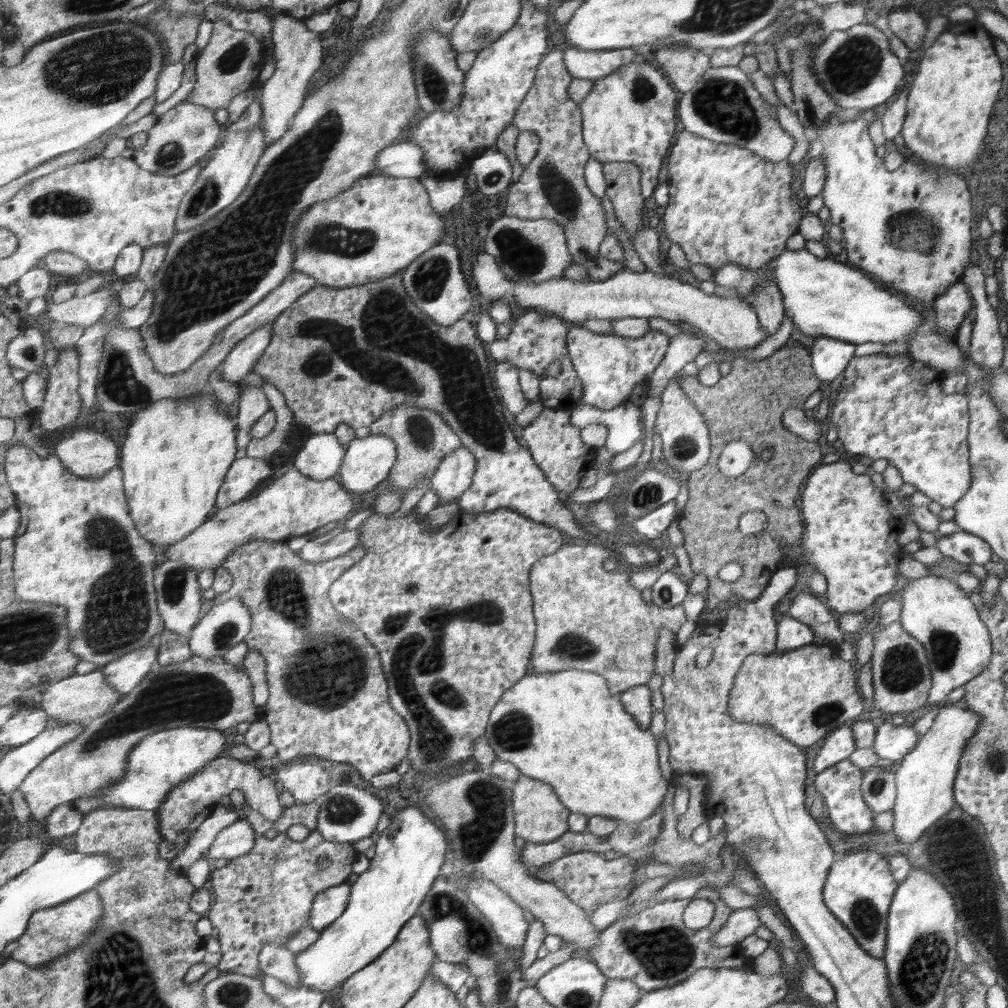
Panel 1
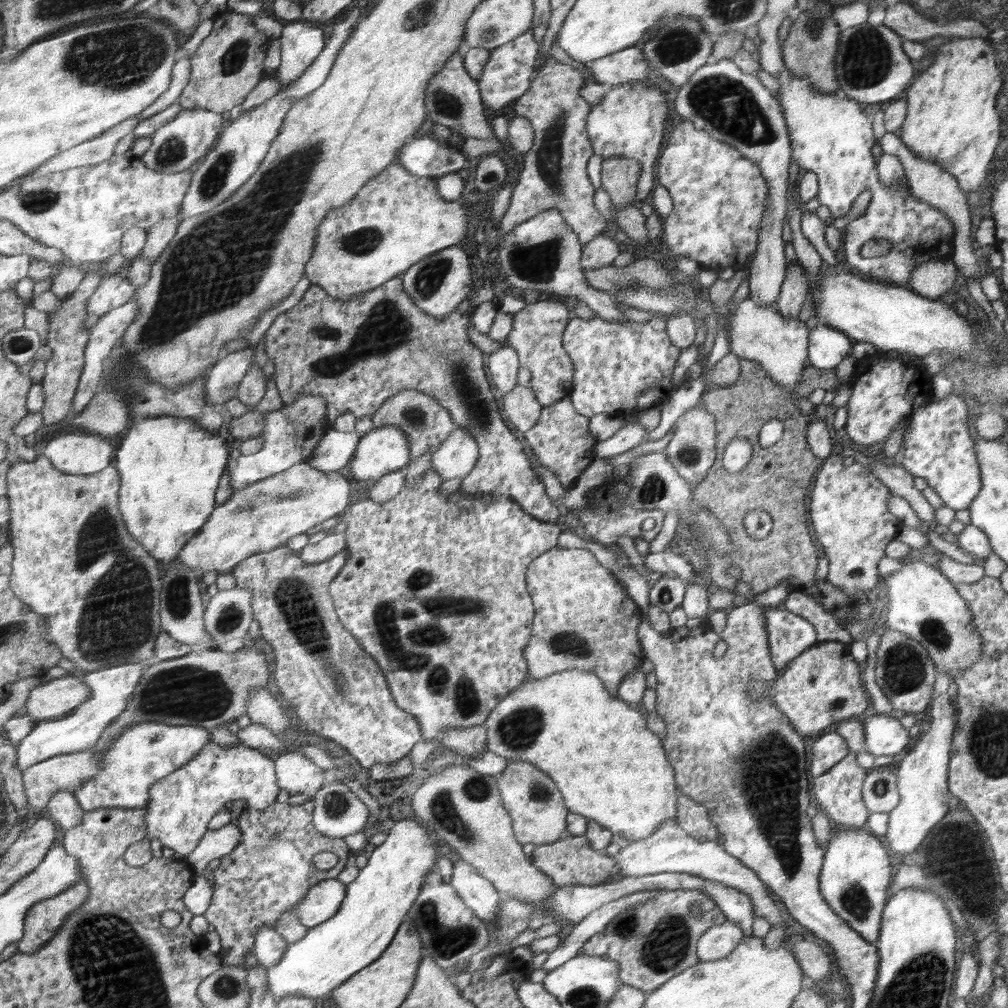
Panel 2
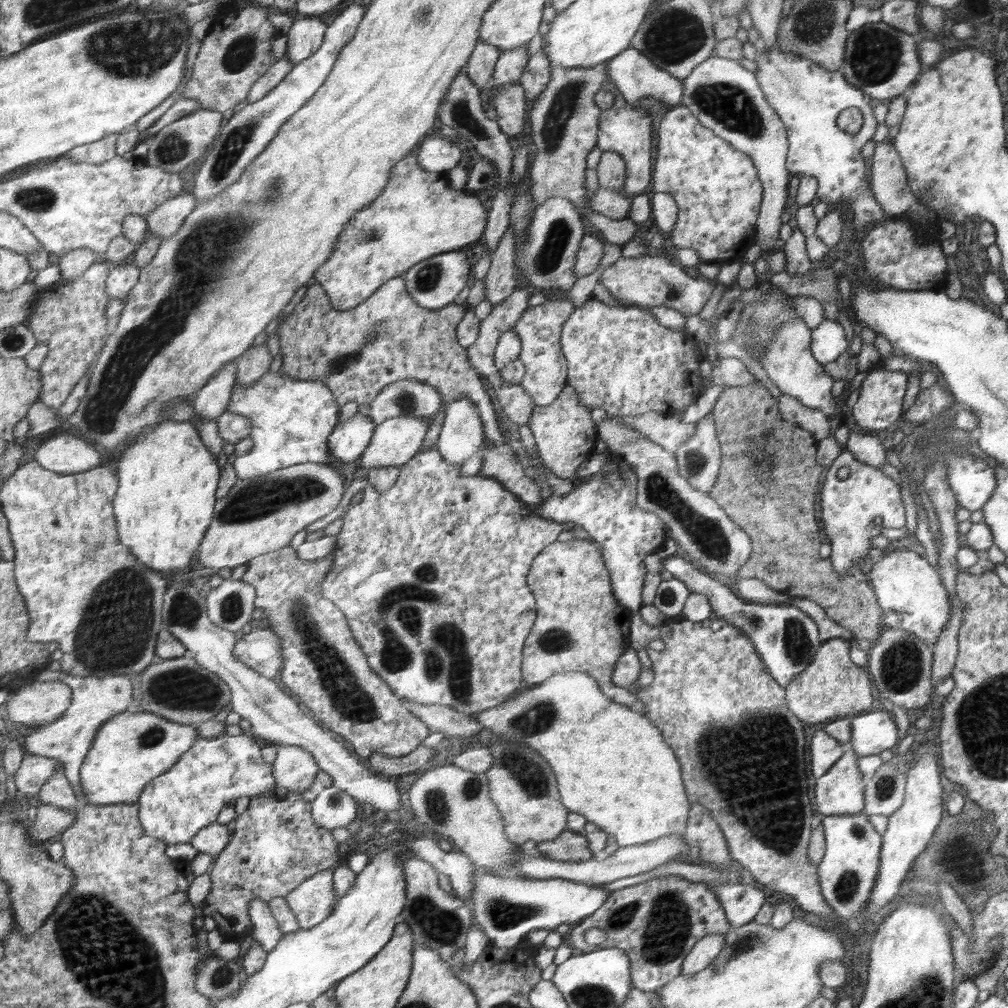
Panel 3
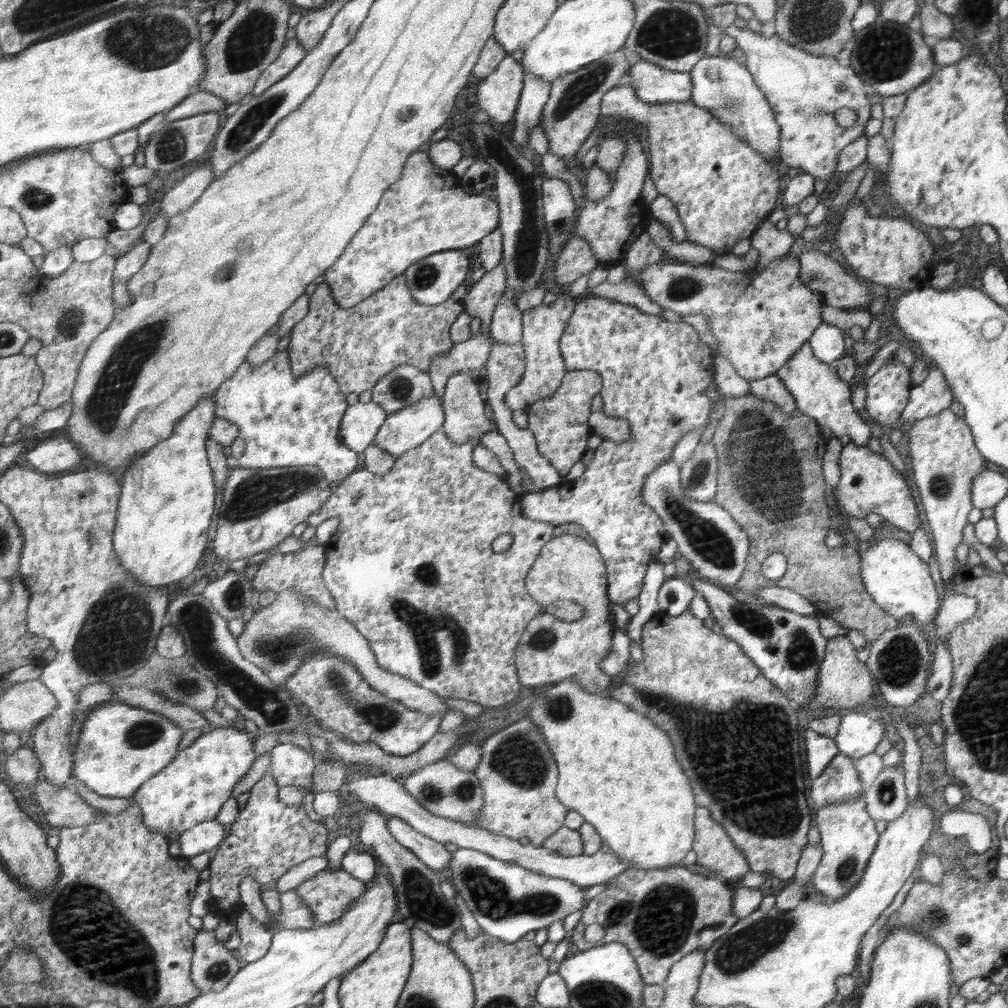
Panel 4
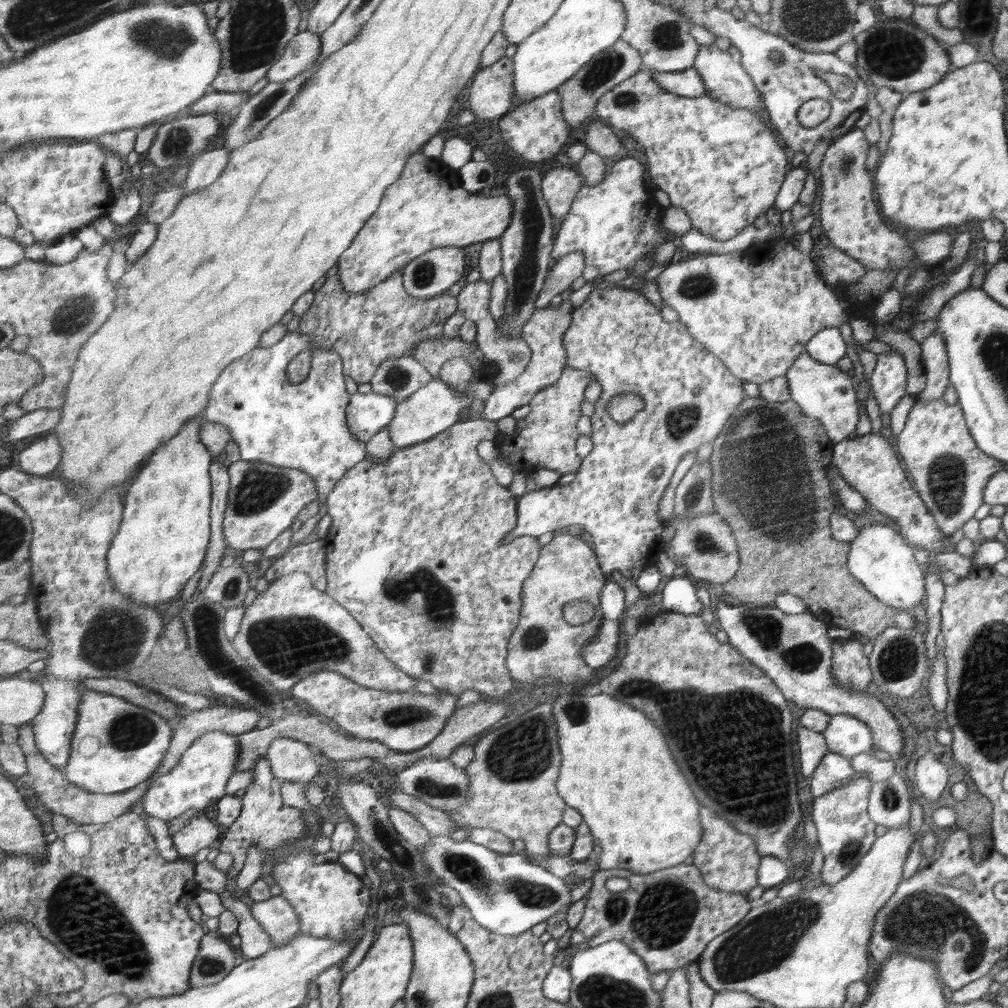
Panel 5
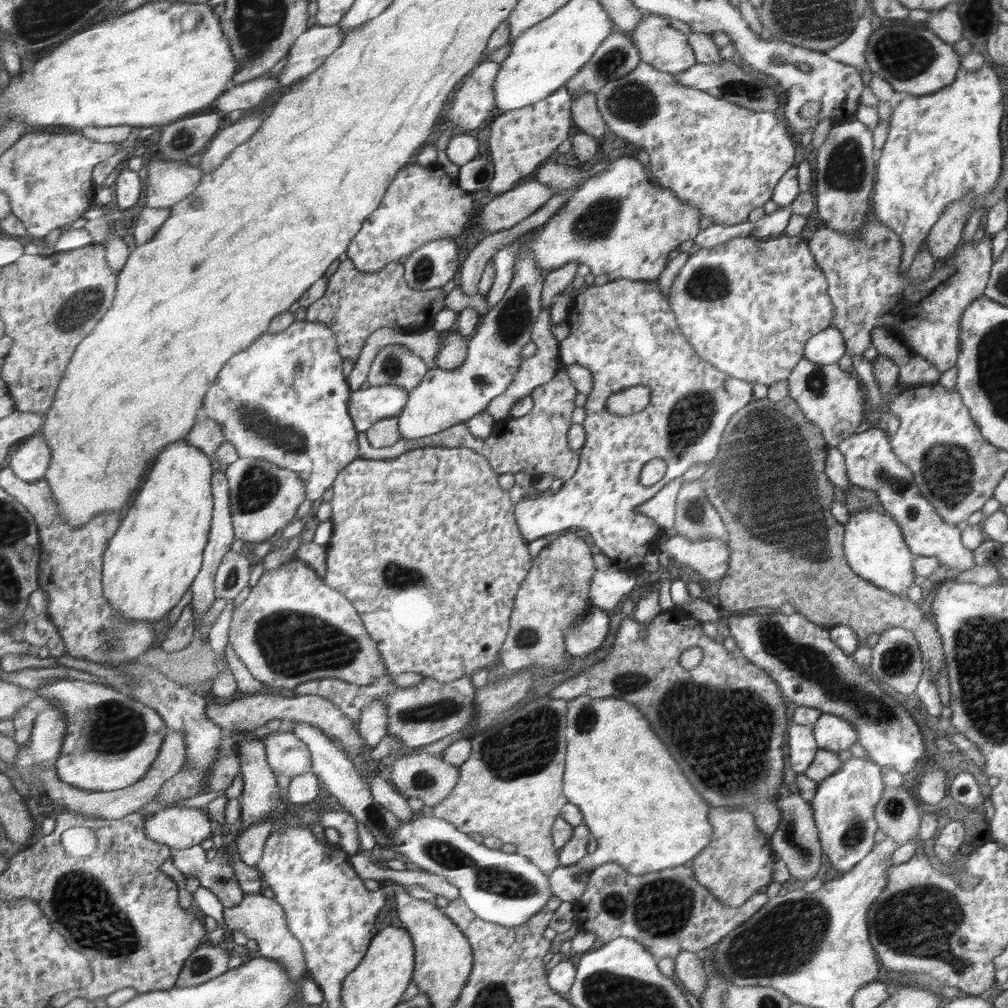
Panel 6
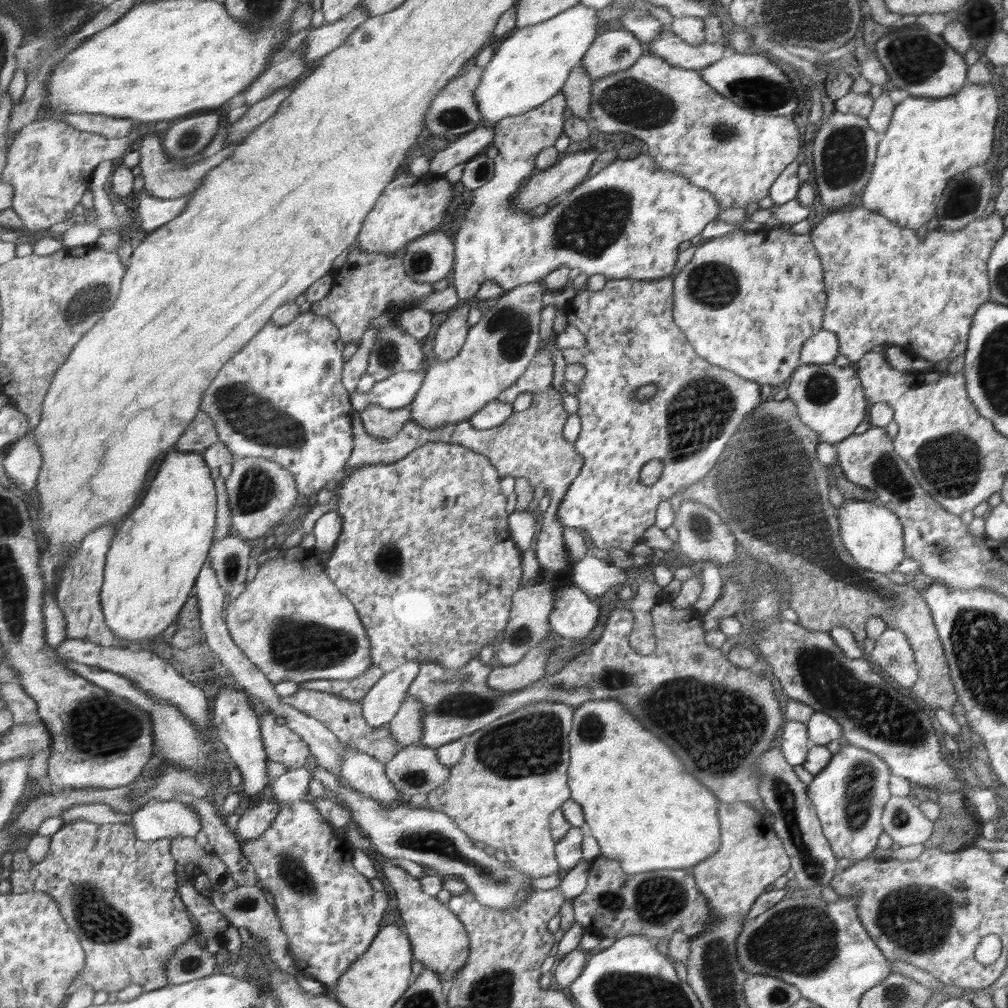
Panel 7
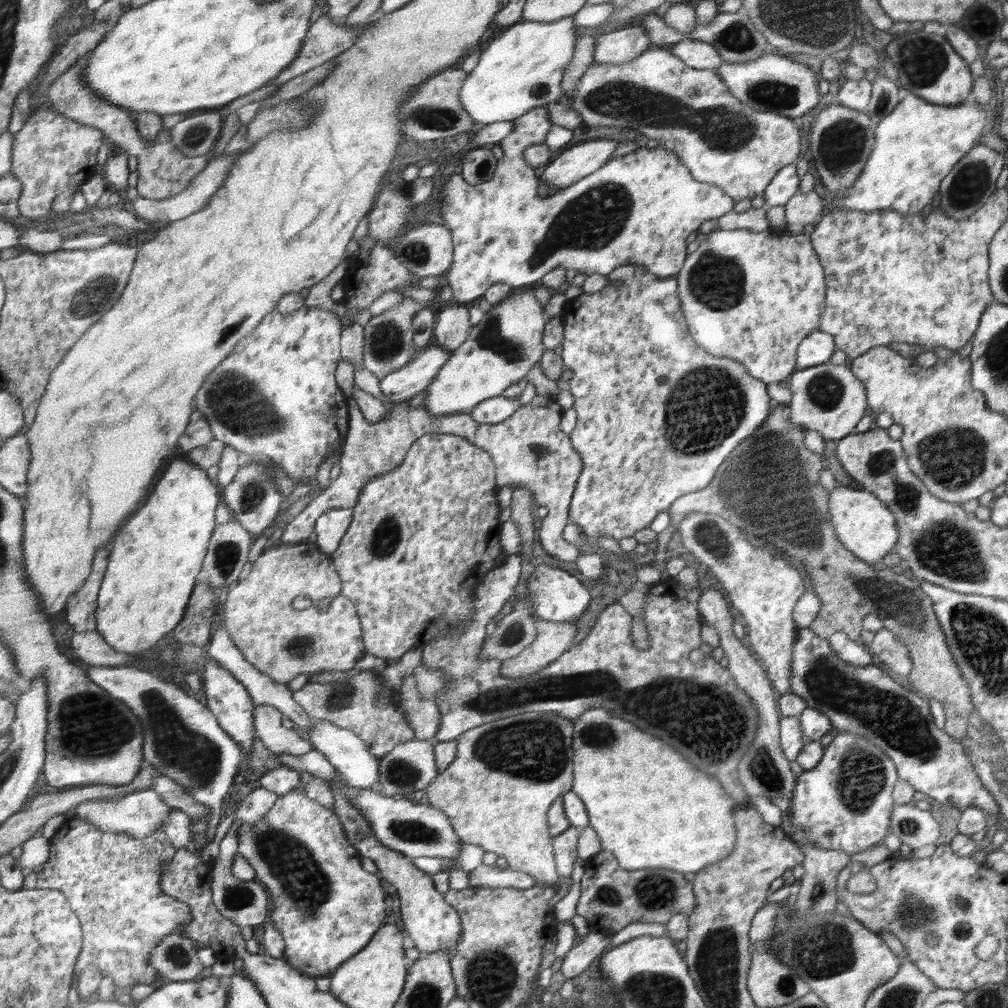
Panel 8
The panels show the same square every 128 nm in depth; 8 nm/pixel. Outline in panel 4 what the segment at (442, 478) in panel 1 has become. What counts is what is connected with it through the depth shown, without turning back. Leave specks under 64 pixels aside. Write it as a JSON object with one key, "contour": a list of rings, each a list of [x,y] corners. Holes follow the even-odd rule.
{"contour":[[[460,371],[452,375],[446,383],[443,396],[445,422],[442,430],[447,432],[456,444],[462,445],[482,433],[491,431],[489,407],[483,395],[482,384],[474,373],[468,371]]]}

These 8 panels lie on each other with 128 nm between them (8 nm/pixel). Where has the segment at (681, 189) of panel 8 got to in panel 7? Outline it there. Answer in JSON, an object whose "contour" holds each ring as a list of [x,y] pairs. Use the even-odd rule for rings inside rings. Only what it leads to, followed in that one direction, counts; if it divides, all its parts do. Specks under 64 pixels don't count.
{"contour":[[[562,90],[556,97],[552,98],[545,105],[537,106],[535,109],[529,110],[527,113],[519,114],[516,117],[506,117],[503,120],[495,123],[494,138],[491,142],[492,145],[496,146],[498,149],[498,154],[493,160],[495,166],[495,173],[493,177],[486,183],[476,188],[475,190],[462,190],[465,200],[468,201],[468,212],[466,217],[460,221],[460,228],[456,234],[456,261],[455,269],[453,270],[452,279],[450,279],[450,284],[453,285],[457,293],[458,302],[464,302],[465,300],[476,301],[477,294],[479,293],[482,284],[488,281],[494,281],[496,284],[500,285],[500,288],[505,292],[510,289],[514,289],[515,286],[528,284],[529,282],[534,282],[544,278],[547,274],[554,272],[560,267],[570,267],[580,268],[581,272],[587,275],[593,274],[603,274],[609,279],[620,279],[620,278],[634,278],[634,279],[660,279],[660,276],[668,276],[672,272],[672,268],[676,266],[676,258],[678,258],[678,246],[694,236],[698,236],[700,232],[706,228],[708,222],[712,222],[714,218],[717,218],[718,214],[723,211],[722,205],[715,195],[711,193],[710,190],[704,190],[694,183],[690,182],[689,179],[684,174],[678,174],[677,172],[672,172],[671,170],[663,170],[662,167],[655,162],[655,159],[648,155],[647,153],[640,153],[635,158],[632,159],[616,159],[612,161],[610,165],[601,169],[597,174],[594,174],[589,179],[582,181],[578,186],[576,186],[564,200],[557,199],[542,216],[536,215],[533,210],[523,210],[523,208],[515,208],[515,198],[520,194],[522,187],[526,185],[526,182],[530,180],[528,177],[529,171],[535,168],[535,157],[537,153],[543,151],[544,148],[550,148],[555,146],[557,138],[563,133],[563,124],[565,117],[568,113],[566,100],[564,100],[564,94]]]}

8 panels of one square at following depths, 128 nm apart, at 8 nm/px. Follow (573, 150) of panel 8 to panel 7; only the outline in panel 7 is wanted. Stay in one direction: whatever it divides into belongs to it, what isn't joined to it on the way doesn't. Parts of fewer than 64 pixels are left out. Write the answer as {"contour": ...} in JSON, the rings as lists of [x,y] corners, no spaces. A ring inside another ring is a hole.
{"contour":[[[596,149],[563,154],[552,168],[531,176],[530,180],[520,190],[518,197],[515,198],[515,208],[533,210],[533,208],[540,206],[540,204],[554,203],[563,192],[570,192],[570,190],[576,187],[578,182],[584,180],[586,173],[590,170],[591,165],[594,164],[598,154]]]}

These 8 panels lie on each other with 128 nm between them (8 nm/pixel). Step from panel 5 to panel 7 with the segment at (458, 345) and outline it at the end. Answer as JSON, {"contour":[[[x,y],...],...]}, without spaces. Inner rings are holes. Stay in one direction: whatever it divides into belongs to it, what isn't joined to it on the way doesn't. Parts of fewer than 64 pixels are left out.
{"contour":[[[377,325],[370,328],[360,339],[358,350],[348,359],[347,365],[344,366],[343,385],[350,394],[356,390],[356,384],[363,374],[366,374],[366,364],[370,359],[372,347],[376,343],[376,335],[378,335]]]}

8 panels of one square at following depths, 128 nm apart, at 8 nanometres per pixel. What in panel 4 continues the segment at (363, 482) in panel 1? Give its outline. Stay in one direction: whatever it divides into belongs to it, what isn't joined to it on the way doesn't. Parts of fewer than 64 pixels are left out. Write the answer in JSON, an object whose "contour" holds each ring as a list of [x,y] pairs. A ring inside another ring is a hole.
{"contour":[[[433,394],[388,416],[373,444],[396,458],[423,445],[444,422],[443,403]]]}

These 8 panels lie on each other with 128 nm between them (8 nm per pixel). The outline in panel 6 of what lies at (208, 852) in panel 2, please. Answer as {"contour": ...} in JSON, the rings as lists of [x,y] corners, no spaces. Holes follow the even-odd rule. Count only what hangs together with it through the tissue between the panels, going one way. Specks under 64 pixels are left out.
{"contour":[[[184,804],[163,808],[145,819],[147,820],[148,838],[169,845],[174,851],[188,850],[201,845],[202,842],[212,837],[212,830],[214,830],[214,824],[206,812],[196,808],[184,808]]]}

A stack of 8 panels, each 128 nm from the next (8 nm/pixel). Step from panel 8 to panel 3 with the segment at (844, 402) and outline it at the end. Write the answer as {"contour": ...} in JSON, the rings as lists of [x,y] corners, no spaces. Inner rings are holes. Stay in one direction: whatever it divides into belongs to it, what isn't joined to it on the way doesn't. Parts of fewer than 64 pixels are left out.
{"contour":[[[801,318],[790,321],[780,332],[776,332],[776,338],[772,338],[772,344],[767,346],[762,367],[783,394],[797,398],[804,406],[825,412],[826,416],[834,416],[838,414],[838,406],[834,406],[834,398],[830,396],[834,378],[828,375],[825,366],[816,360],[811,345],[809,326]],[[850,433],[850,438],[846,445],[860,462],[870,463],[872,466],[881,466],[887,462],[885,443],[882,436],[876,434],[856,434]]]}

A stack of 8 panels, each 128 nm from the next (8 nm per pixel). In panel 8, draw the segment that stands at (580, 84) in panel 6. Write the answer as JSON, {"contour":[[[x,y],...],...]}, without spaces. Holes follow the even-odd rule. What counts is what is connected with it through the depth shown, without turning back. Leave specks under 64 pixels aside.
{"contour":[[[646,26],[614,28],[599,34],[593,61],[597,64],[624,64],[650,48],[651,39]]]}

